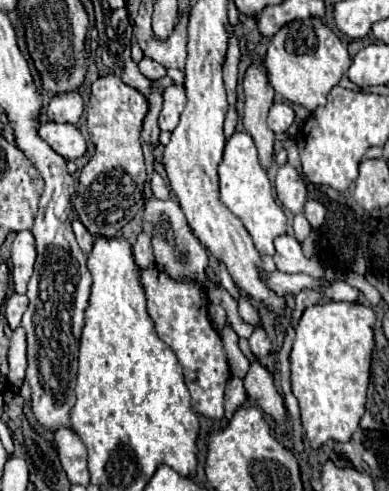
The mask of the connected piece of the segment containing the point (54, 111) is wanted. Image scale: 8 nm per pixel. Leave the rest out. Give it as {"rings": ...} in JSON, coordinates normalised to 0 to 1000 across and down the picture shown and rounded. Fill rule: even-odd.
{"rings":[[[162,187],[147,191],[121,216],[126,244],[136,248],[177,248],[193,253],[213,232],[213,200],[203,187]]]}

